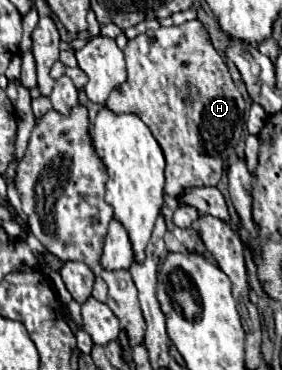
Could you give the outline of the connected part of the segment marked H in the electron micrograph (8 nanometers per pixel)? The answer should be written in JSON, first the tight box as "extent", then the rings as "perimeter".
{"extent":[105,20,245,198],"perimeter":[[[191,20],[181,26],[159,26],[157,30],[147,30],[129,40],[125,48],[125,60],[127,82],[111,92],[105,108],[111,108],[115,114],[135,114],[149,126],[167,162],[165,194],[179,198],[187,188],[217,186],[223,174],[223,164],[243,134],[245,100],[233,84],[223,58],[211,46],[203,24],[199,20]]]}

